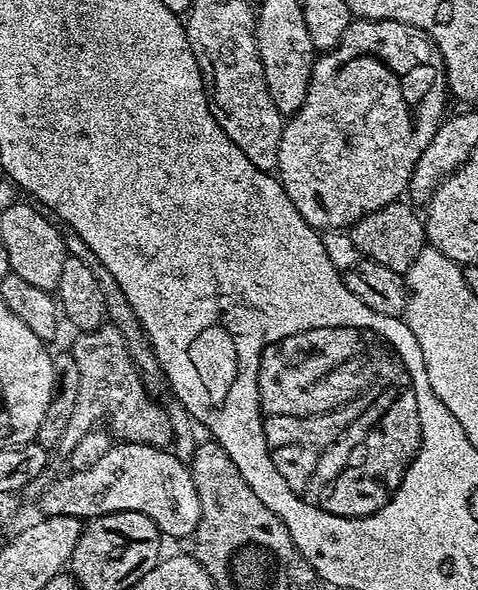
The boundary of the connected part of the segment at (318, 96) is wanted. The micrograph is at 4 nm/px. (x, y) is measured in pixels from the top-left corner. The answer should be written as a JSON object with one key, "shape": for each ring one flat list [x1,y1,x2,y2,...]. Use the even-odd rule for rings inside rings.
{"shape":[[354,19,347,34,329,52,318,55,313,62,313,73,307,86,306,100,299,106,296,113,285,120,285,129,279,142,279,162,275,172,281,181,283,190,287,190,287,198,299,210,305,221,318,230,345,230,375,210,388,204,398,203,401,195,406,195,409,179,415,170,415,162,419,162,419,154,427,150,431,138,435,138,437,128,446,119,445,92,447,96,447,81,445,79,445,63,435,46,435,42,423,30,410,24,395,22,394,20,363,20]]}

